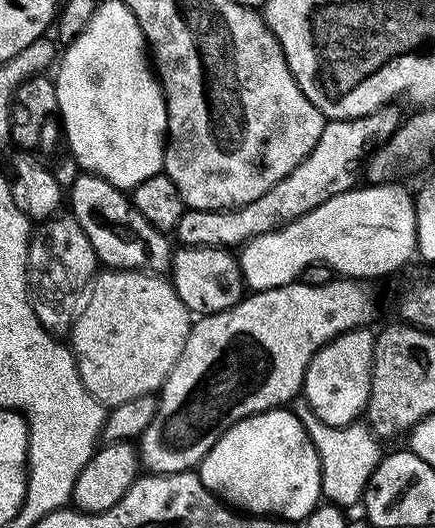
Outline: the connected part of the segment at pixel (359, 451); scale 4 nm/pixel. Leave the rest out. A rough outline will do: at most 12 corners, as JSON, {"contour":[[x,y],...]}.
{"contour":[[302,397],[289,409],[319,454],[322,498],[362,504],[381,458],[363,421],[325,425]]}

